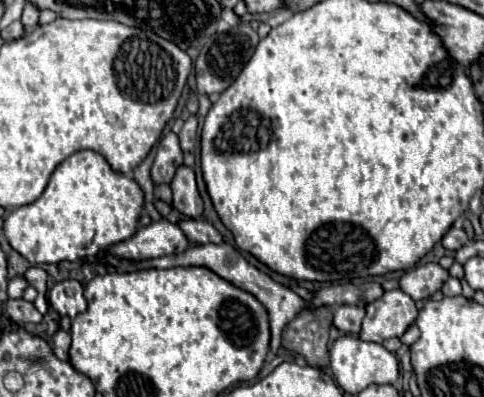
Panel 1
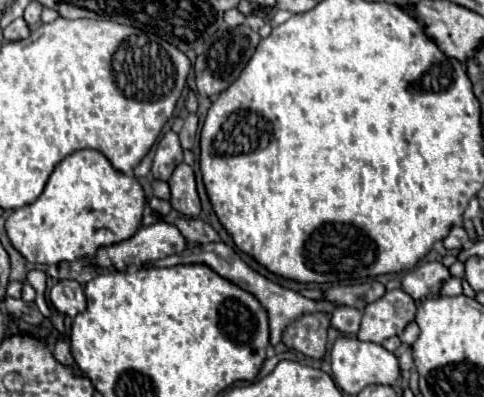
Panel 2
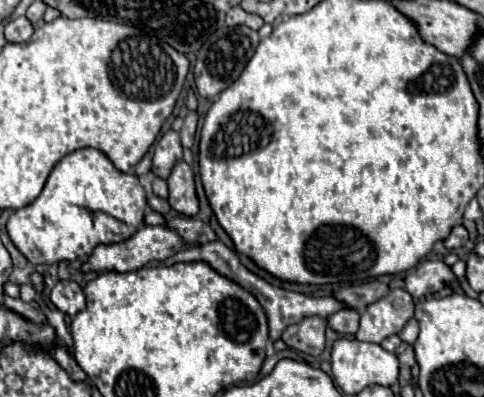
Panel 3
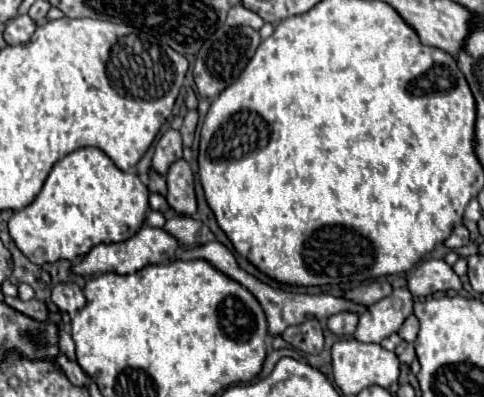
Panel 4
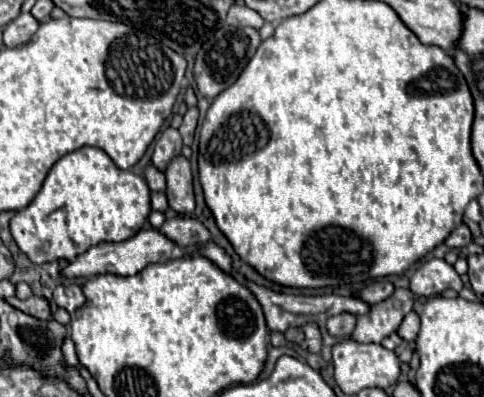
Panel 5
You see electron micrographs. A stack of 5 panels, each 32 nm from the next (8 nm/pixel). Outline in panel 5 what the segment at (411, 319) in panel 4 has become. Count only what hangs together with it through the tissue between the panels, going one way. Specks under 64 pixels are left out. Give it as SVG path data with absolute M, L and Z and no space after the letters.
M412 310L412 312L408 312L404 316L404 320L402 320L400 328L398 328L398 336L412 342L412 340L416 340L418 330L420 330L420 316L416 314L416 310Z

